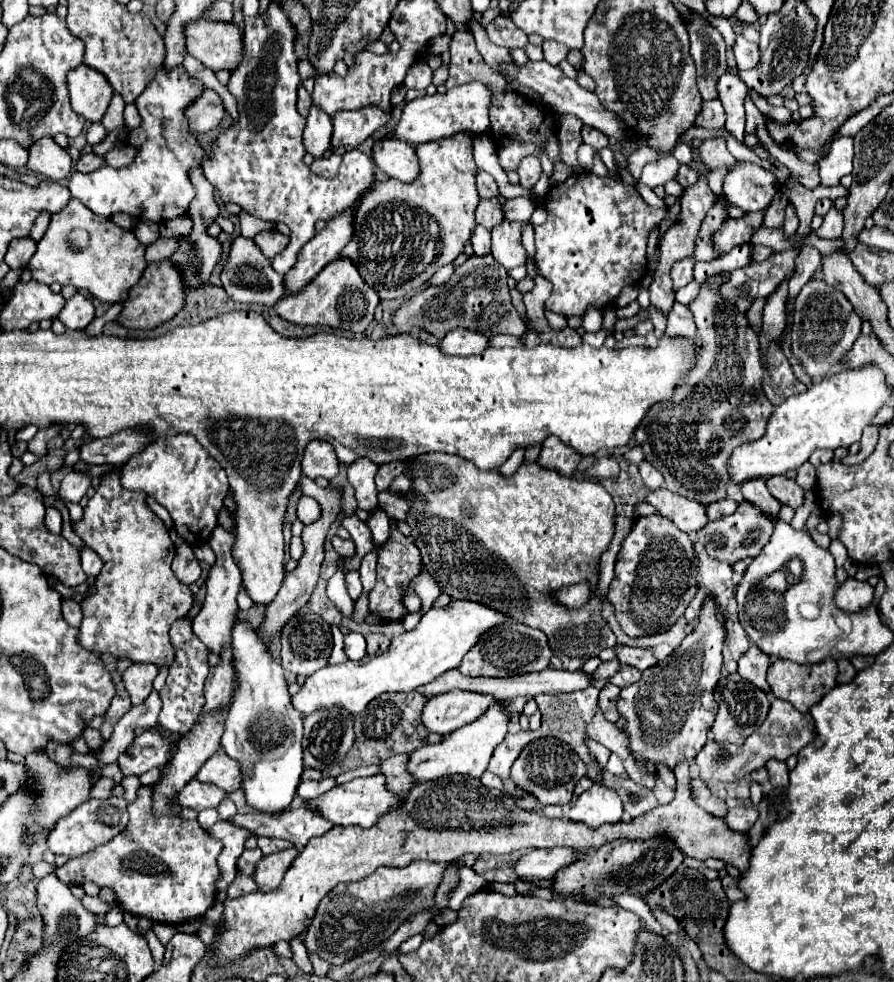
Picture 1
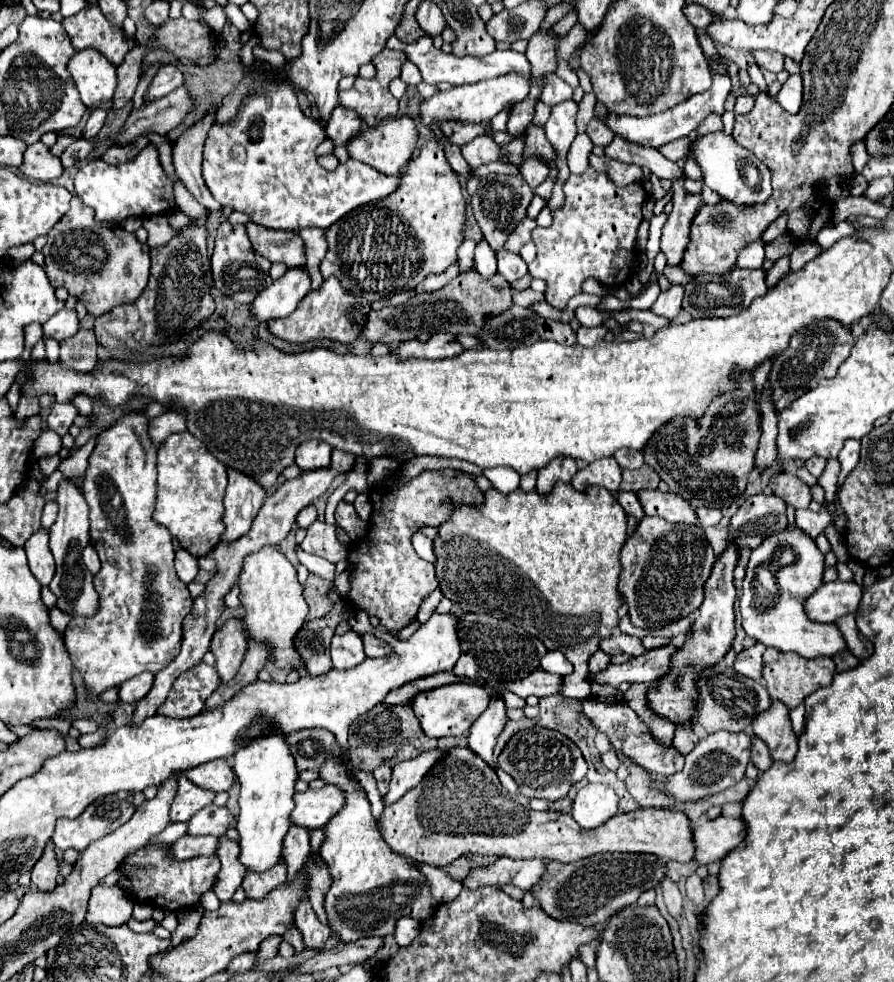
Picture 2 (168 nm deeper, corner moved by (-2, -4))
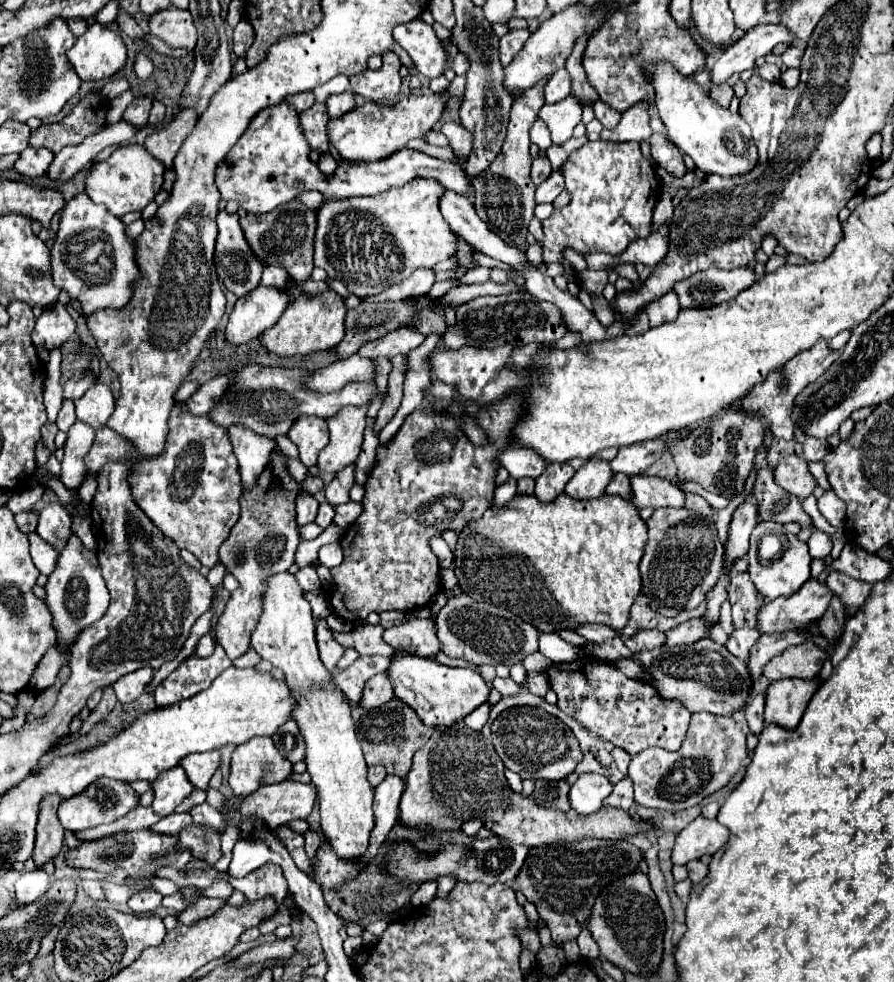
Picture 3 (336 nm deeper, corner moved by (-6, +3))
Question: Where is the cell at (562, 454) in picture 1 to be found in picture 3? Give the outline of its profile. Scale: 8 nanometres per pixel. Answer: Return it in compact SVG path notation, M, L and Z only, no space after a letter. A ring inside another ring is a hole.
M550 463L546 471L536 479L536 497L540 501L554 501L566 487L568 479L574 475L574 467L568 463Z

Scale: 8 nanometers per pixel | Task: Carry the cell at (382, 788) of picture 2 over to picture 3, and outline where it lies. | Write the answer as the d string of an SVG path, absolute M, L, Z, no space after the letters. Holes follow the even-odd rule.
M382 765L368 767L368 781L370 781L372 787L378 787L386 775L388 775L388 773L386 773L386 767L382 767Z

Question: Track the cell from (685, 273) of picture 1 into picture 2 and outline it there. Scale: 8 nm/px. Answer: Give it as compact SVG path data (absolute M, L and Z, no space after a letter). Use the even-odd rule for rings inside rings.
M672 286L670 290L662 292L658 296L658 300L652 304L652 312L656 316L662 316L662 318L676 318L678 312L680 312L680 302L682 302L682 296L684 296L684 288L682 286Z

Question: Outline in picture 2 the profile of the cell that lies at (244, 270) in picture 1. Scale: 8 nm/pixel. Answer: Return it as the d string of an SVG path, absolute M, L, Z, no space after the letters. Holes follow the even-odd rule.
M222 222L218 226L216 244L214 244L214 252L212 252L214 286L224 296L228 296L240 304L250 304L254 300L254 294L258 294L258 290L272 284L268 272L270 272L270 262L254 252L254 248L246 236L246 228L242 224Z

